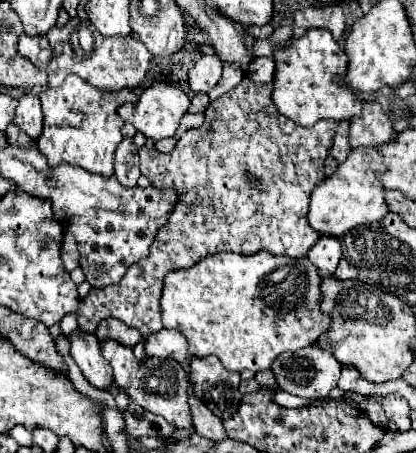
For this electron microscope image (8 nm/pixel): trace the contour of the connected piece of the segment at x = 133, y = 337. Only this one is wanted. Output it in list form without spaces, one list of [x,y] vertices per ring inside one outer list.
[[[116,318],[102,320],[98,330],[96,330],[96,336],[98,336],[98,340],[112,338],[112,340],[120,342],[122,346],[130,346],[130,348],[134,348],[142,340],[142,334],[138,330],[126,326],[124,322],[118,322]]]

